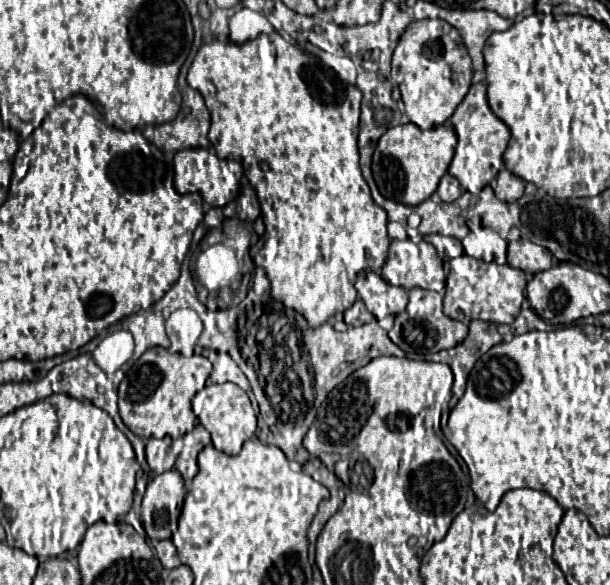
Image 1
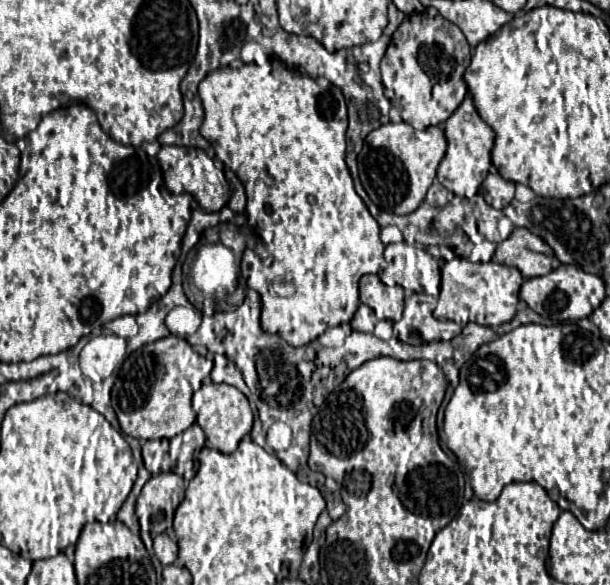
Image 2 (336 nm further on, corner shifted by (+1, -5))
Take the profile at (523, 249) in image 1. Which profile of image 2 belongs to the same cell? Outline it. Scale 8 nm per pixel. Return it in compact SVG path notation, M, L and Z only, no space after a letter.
M516 227L508 239L498 243L494 259L502 265L514 265L524 279L532 279L552 271L554 251L528 229Z

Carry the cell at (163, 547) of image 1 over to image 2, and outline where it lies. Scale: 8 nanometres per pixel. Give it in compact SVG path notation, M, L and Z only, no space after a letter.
M162 533L154 539L154 555L158 557L158 561L162 565L170 565L176 561L176 551L172 549L172 541L166 533Z

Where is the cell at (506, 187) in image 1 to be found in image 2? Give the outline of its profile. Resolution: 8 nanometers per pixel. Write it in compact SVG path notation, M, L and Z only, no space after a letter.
M492 171L482 181L480 193L488 205L492 205L494 209L502 209L502 207L510 205L510 201L514 199L514 183L502 179L496 171Z

